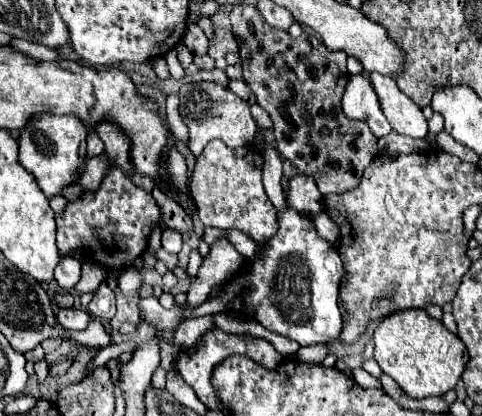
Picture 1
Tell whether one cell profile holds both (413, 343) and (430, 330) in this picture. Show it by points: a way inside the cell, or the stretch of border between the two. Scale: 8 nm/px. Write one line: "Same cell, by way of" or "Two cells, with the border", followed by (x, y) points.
Same cell, by way of (422, 337)

